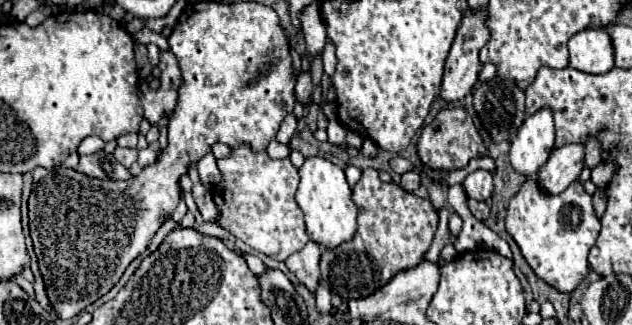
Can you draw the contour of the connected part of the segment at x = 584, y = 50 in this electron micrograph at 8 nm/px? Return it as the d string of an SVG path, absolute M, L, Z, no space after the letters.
M587 28L569 40L569 66L589 74L605 74L613 64L613 42L607 28Z

